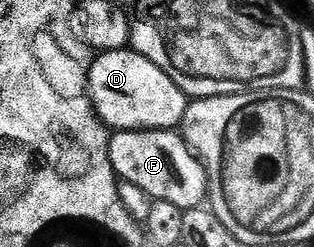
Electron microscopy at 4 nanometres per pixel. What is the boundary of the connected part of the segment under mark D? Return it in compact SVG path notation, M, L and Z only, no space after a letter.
M133 48L119 50L108 50L100 53L98 57L90 63L91 75L86 75L86 89L89 91L92 106L95 113L99 115L104 126L112 131L120 130L174 130L180 125L189 105L186 94L173 84L173 80L153 60L141 56Z

